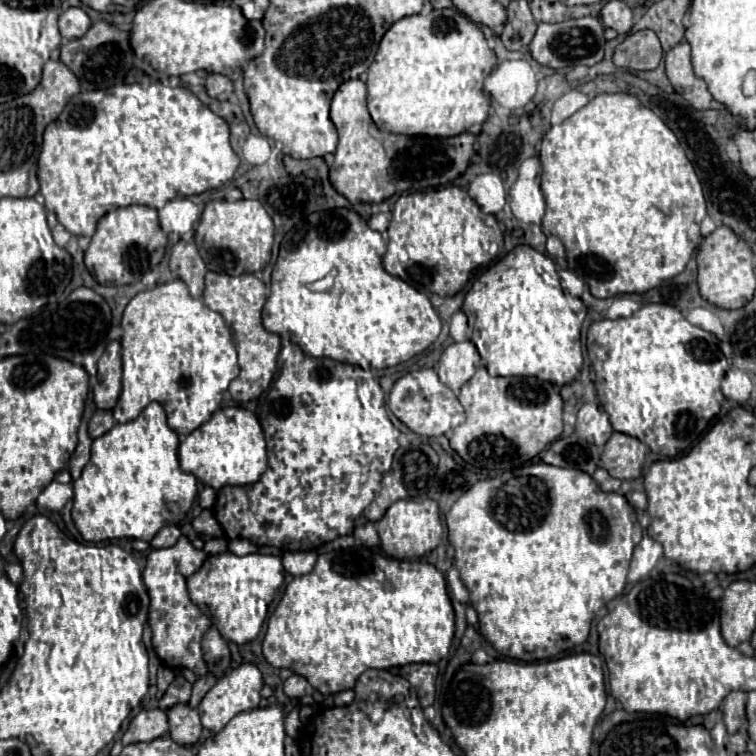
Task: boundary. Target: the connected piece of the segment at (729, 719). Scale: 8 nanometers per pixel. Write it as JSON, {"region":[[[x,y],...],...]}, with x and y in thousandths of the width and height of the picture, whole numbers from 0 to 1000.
{"region":[[[967,915],[956,926],[956,955],[964,971],[972,971],[978,963],[985,960],[985,931],[988,915]]]}

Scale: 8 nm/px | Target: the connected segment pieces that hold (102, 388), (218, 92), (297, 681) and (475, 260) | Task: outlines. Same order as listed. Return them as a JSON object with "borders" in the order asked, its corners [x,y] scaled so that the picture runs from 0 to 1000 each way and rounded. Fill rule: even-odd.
{"borders":[[[[149,450],[142,458],[144,479],[131,479],[131,497],[128,511],[123,513],[126,537],[134,542],[147,542],[160,521],[160,458]]],[[[276,98],[271,103],[271,116],[279,130],[292,132],[292,135],[308,124],[308,108],[295,98]]],[[[388,892],[382,899],[377,899],[374,913],[382,923],[390,923],[390,926],[401,923],[403,918],[414,918],[414,907],[401,894],[393,894],[393,892]]],[[[601,243],[533,257],[520,272],[520,288],[512,302],[515,323],[507,352],[560,389],[570,389],[570,402],[583,405],[583,392],[604,389],[620,362],[634,352],[647,352],[665,331],[665,310],[652,283],[639,283],[618,253]]]]}

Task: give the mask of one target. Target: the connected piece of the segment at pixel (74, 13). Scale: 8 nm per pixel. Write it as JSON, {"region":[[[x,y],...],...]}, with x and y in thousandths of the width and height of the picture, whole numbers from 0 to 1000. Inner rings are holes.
{"region":[[[91,11],[78,21],[78,42],[89,53],[107,50],[120,34],[120,24],[112,13],[107,11]]]}

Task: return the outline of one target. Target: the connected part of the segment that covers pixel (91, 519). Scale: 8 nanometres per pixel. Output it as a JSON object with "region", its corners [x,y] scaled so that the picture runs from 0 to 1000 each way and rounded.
{"region":[[[200,532],[179,556],[165,561],[152,561],[142,574],[126,579],[120,593],[120,608],[110,619],[107,630],[97,638],[99,659],[94,680],[107,709],[115,717],[136,717],[149,712],[181,712],[200,717],[200,712],[218,693],[224,693],[224,688],[218,688],[216,683],[216,672],[221,667],[237,669],[239,677],[231,683],[231,690],[237,690],[255,669],[255,661],[261,656],[261,635],[255,627],[245,627],[237,619],[234,593],[237,593],[237,579],[221,563],[221,550],[210,532]]]}

